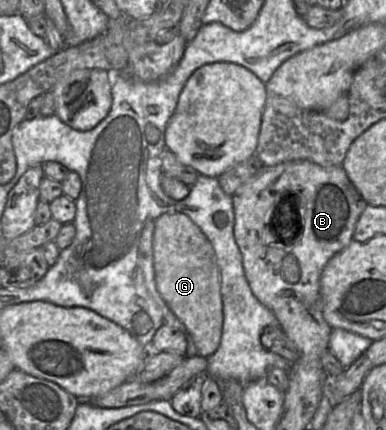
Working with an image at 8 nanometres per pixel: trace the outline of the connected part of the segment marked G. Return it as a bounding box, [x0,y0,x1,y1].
[153,213,223,357]

